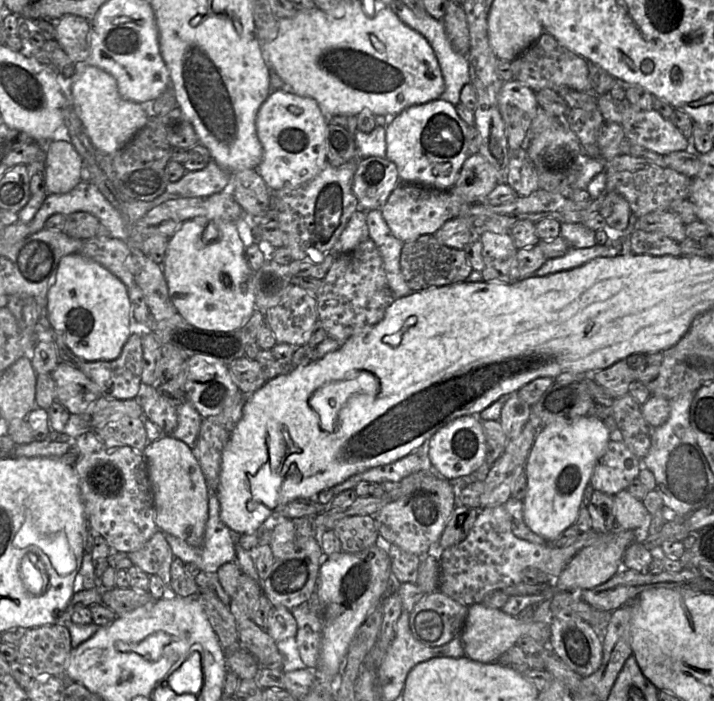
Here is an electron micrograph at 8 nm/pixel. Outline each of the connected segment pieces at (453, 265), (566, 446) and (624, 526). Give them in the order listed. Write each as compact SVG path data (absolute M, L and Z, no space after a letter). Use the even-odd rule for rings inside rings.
M434 234L422 235L415 240L404 242L400 264L404 280L412 292L467 281L473 271L465 250L441 244Z
M587 416L571 423L552 423L538 432L524 468L527 491L523 499L523 517L530 530L552 542L576 523L584 490L590 484L594 468L610 441L610 433L604 421Z
M627 490L614 497L616 526L622 530L638 532L636 539L646 539L652 516L643 501L633 497Z

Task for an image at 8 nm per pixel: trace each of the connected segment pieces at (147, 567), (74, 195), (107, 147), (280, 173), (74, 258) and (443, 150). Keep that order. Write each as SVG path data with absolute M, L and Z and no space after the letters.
M157 530L139 550L127 553L127 557L133 566L148 576L159 576L168 589L168 594L172 594L171 564L174 555L162 531Z
M80 181L80 183L70 192L65 194L48 194L41 208L36 213L34 219L29 224L30 234L36 233L45 227L46 220L55 213L70 215L74 212L85 211L96 216L101 224L104 224L110 231L110 237L126 241L130 247L139 247L141 250L142 235L137 231L137 223L150 210L162 203L180 197L164 192L152 201L123 201L121 200L121 210L115 208L101 193L99 188L92 181Z
M86 62L76 63L76 78L71 81L70 95L92 144L108 155L124 147L149 119L149 114L140 103L121 96L117 81L110 73Z
M282 88L268 95L256 115L256 133L262 145L262 159L256 169L270 191L297 187L317 176L326 165L326 127L326 117L312 98Z
M80 253L61 258L48 290L47 310L52 326L67 347L86 361L116 359L131 335L128 288L108 269Z
M441 98L413 105L397 114L385 130L386 156L398 170L400 182L446 190L453 188L464 161L470 156L468 148L469 125L458 115L455 106Z

